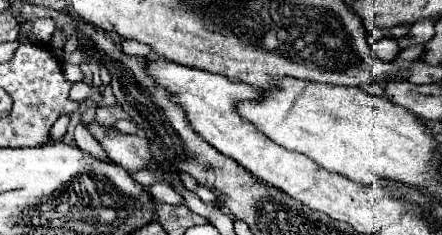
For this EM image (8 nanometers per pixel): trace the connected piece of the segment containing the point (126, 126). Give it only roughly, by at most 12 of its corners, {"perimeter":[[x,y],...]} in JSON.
{"perimeter":[[116,121],[110,129],[134,135],[138,133],[134,121]]}

